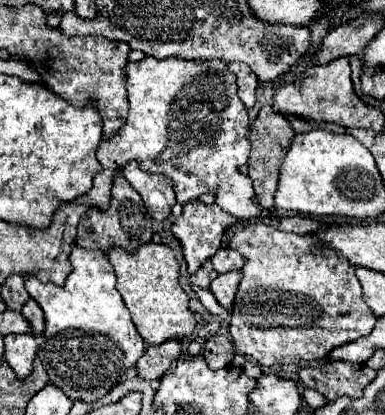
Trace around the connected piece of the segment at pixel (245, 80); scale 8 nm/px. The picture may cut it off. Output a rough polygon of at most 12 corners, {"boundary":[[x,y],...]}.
{"boundary":[[228,63],[236,75],[238,97],[246,109],[254,107],[258,77],[248,65]]}

